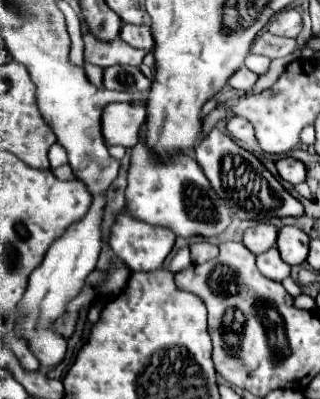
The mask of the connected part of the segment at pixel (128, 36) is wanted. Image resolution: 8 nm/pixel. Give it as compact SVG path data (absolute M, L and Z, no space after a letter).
M146 19L142 25L124 25L120 37L136 47L136 49L146 49L152 51L154 49L154 37L152 37L152 29L150 29L150 19Z

